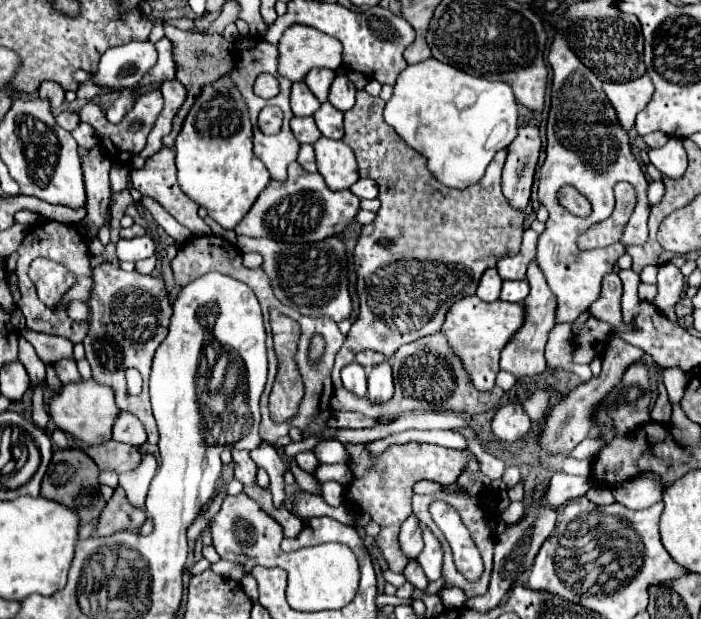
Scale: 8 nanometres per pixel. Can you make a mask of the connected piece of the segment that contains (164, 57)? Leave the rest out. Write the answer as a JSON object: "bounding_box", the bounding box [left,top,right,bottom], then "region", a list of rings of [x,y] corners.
{"bounding_box":[141,38,175,86],"region":[[[161,38],[155,46],[157,46],[157,52],[159,52],[159,60],[153,66],[153,70],[149,72],[149,78],[145,78],[145,82],[141,86],[175,78],[175,64],[171,60],[171,42],[167,38]]]}

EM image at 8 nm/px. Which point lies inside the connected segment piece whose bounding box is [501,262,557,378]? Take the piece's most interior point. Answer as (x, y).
(523, 355)

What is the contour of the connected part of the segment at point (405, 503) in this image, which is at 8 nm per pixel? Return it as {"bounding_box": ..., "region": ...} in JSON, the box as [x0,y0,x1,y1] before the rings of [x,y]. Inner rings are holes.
{"bounding_box":[347,442,473,572],"region":[[[409,442],[409,444],[393,444],[389,446],[375,462],[369,458],[367,450],[363,444],[357,446],[347,446],[351,460],[349,466],[353,470],[353,484],[349,486],[349,496],[353,500],[347,500],[347,504],[357,510],[359,506],[365,508],[371,518],[381,526],[381,534],[377,538],[377,548],[385,556],[389,568],[393,572],[401,572],[405,564],[409,562],[401,552],[397,544],[397,534],[401,524],[413,514],[411,508],[411,496],[413,496],[413,484],[417,480],[433,480],[439,482],[441,486],[453,484],[459,474],[463,472],[467,460],[473,458],[471,452],[465,450],[453,450],[453,448],[443,448],[437,444],[419,444],[419,442]]]}

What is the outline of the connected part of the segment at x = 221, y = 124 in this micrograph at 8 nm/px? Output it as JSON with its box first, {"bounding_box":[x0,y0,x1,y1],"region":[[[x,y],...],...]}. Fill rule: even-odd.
{"bounding_box":[175,76,269,230],"region":[[[227,76],[203,88],[175,140],[177,182],[185,196],[207,210],[217,224],[233,230],[267,186],[269,172],[255,158],[247,106]]]}

